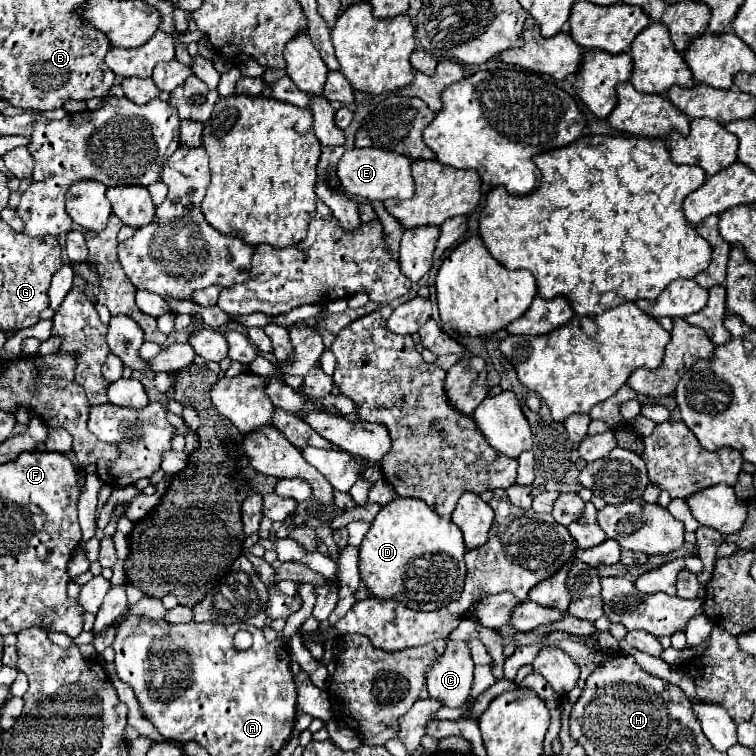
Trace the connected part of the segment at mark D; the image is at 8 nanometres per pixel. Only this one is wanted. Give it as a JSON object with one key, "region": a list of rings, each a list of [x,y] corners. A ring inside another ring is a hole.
{"region":[[[395,498],[391,504],[381,506],[379,514],[371,522],[369,532],[365,534],[359,548],[359,572],[363,584],[375,598],[393,598],[403,602],[411,610],[439,610],[449,602],[459,598],[467,574],[465,566],[465,544],[461,530],[451,520],[435,514],[419,498]]]}

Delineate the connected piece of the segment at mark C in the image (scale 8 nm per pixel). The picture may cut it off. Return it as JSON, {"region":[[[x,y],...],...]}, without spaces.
{"region":[[[449,640],[445,654],[427,672],[429,698],[439,700],[447,708],[465,710],[463,718],[471,718],[473,702],[469,702],[473,686],[473,660],[465,642]]]}

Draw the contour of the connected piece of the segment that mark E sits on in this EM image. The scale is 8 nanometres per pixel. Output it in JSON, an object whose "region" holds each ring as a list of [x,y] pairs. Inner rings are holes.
{"region":[[[353,148],[345,150],[337,166],[337,176],[347,194],[363,196],[369,200],[389,200],[389,198],[411,198],[415,184],[411,178],[411,160],[381,148]]]}

